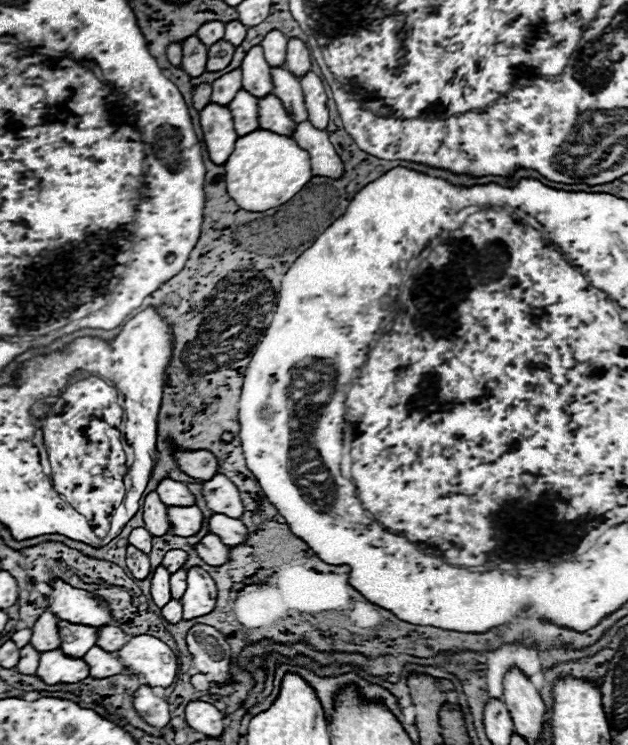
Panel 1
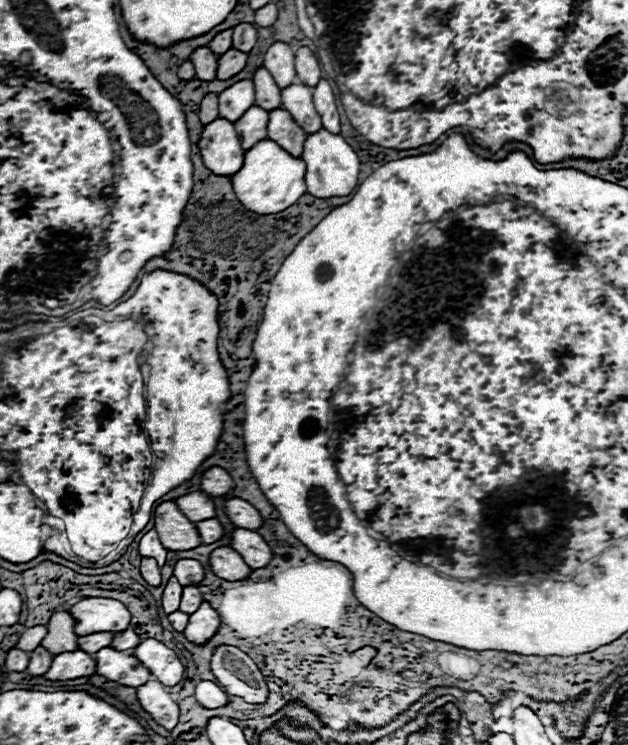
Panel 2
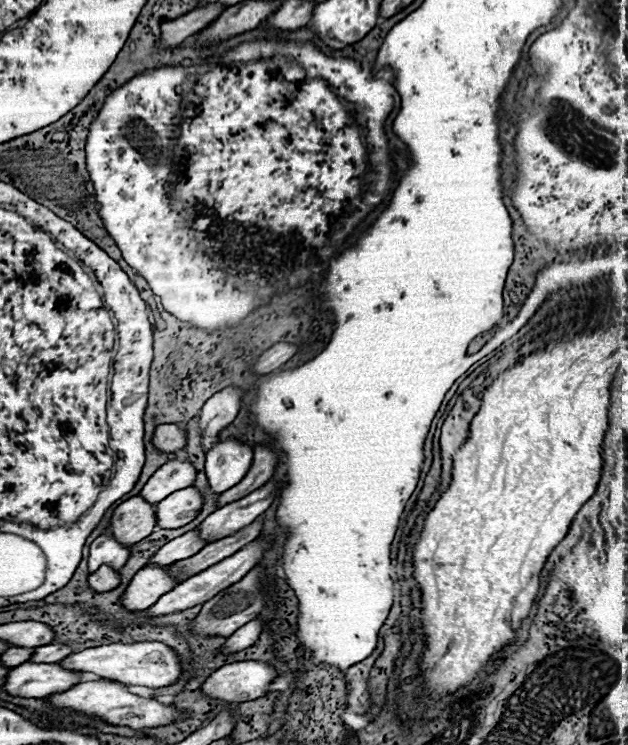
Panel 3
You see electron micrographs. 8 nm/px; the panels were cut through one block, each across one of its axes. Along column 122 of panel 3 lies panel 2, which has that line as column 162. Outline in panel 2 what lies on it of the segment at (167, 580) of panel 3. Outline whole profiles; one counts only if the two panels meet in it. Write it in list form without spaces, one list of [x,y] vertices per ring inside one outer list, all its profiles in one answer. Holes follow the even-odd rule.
[[[172,576],[162,592],[162,610],[166,614],[170,614],[170,610],[178,610],[180,606],[180,596],[182,596],[182,586],[178,584],[178,580]]]

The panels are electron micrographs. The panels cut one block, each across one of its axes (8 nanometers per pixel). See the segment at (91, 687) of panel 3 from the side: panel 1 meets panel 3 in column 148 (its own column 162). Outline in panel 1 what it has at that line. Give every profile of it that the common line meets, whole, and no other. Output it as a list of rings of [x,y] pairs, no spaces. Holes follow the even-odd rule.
[[[140,686],[134,694],[134,708],[138,710],[138,716],[144,718],[150,726],[164,728],[170,722],[170,706],[164,698],[154,696],[150,686]]]

